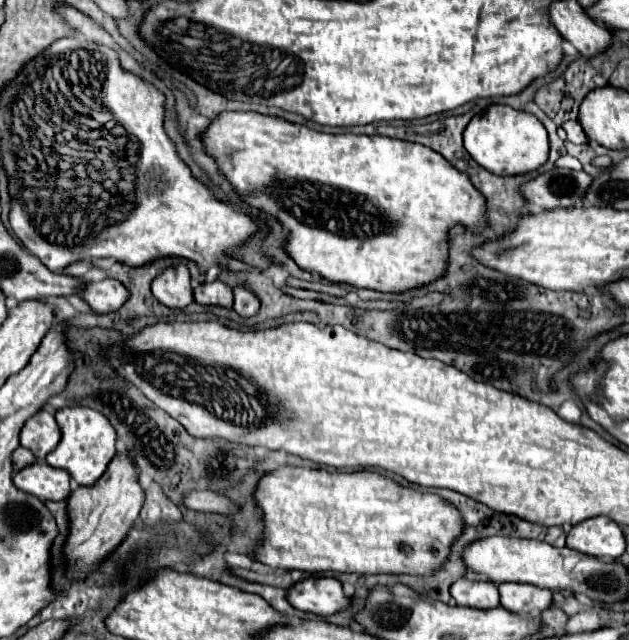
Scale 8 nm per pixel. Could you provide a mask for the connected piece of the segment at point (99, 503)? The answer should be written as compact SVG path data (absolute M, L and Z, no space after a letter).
M115 456L107 468L107 472L93 486L79 486L67 498L67 518L69 518L69 534L63 544L63 564L69 570L69 580L85 580L89 574L97 572L103 560L125 540L129 530L133 528L143 506L143 490L137 484L137 472L131 458Z

